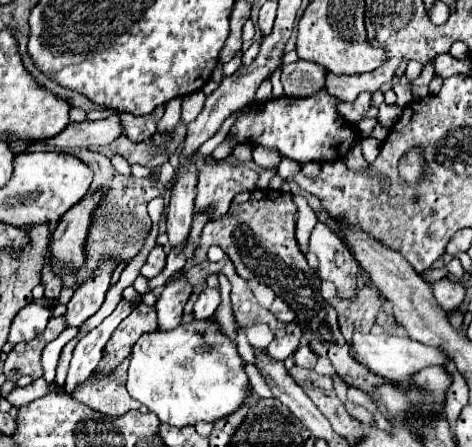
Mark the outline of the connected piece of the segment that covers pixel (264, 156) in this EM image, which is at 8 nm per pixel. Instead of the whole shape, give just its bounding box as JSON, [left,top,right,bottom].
[253,146,281,166]

